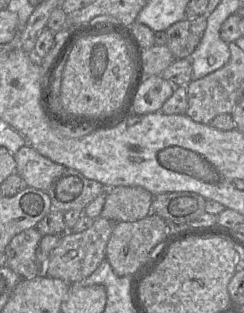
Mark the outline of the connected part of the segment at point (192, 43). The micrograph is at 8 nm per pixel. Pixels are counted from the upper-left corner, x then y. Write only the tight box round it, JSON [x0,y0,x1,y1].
[167,16,207,59]

